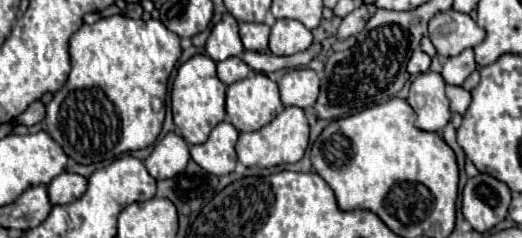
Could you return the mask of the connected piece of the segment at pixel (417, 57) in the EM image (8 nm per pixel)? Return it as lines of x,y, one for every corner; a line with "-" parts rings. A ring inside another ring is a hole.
415,51
415,53
413,53
413,57
409,59
407,71
409,71
411,75
427,73
427,71
429,71
429,65
431,65
431,57
429,57
425,51

